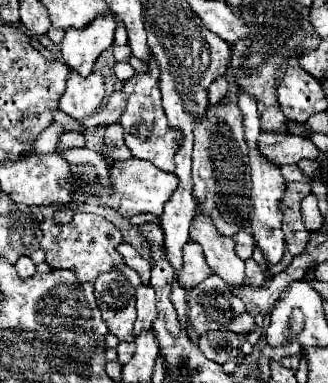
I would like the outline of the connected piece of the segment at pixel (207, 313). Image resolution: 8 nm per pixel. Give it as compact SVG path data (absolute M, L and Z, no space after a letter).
M217 275L207 277L203 283L199 283L197 287L193 287L189 291L189 319L191 319L191 327L193 327L195 335L203 335L207 331L217 331L219 327L243 335L255 327L255 321L253 321L251 313L247 313L243 301L239 297L235 297L227 289L227 283L223 283Z

